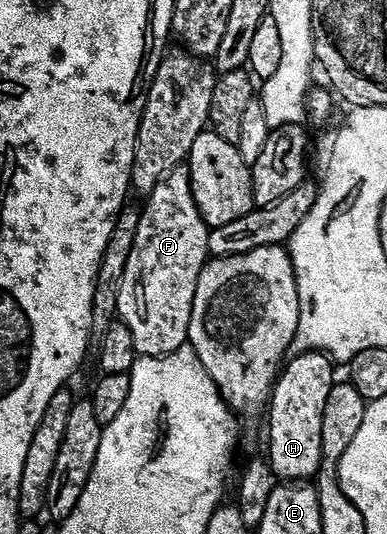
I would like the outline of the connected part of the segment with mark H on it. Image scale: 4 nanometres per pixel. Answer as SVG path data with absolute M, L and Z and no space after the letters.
M297 352L281 367L276 386L268 401L268 452L266 459L274 474L284 482L304 482L322 468L322 406L326 406L326 394L330 394L334 377L333 361L322 352Z

